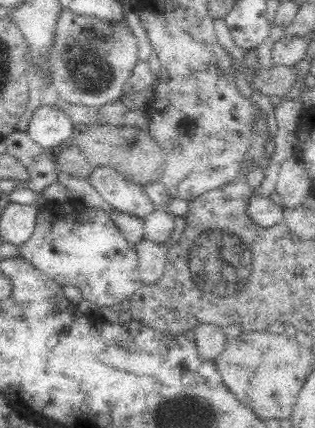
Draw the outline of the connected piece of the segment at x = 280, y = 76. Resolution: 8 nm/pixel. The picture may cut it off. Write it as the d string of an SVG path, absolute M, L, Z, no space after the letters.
M274 65L268 70L261 70L254 79L254 87L262 91L268 97L277 95L283 97L293 89L293 85L299 79L299 71L295 66Z

